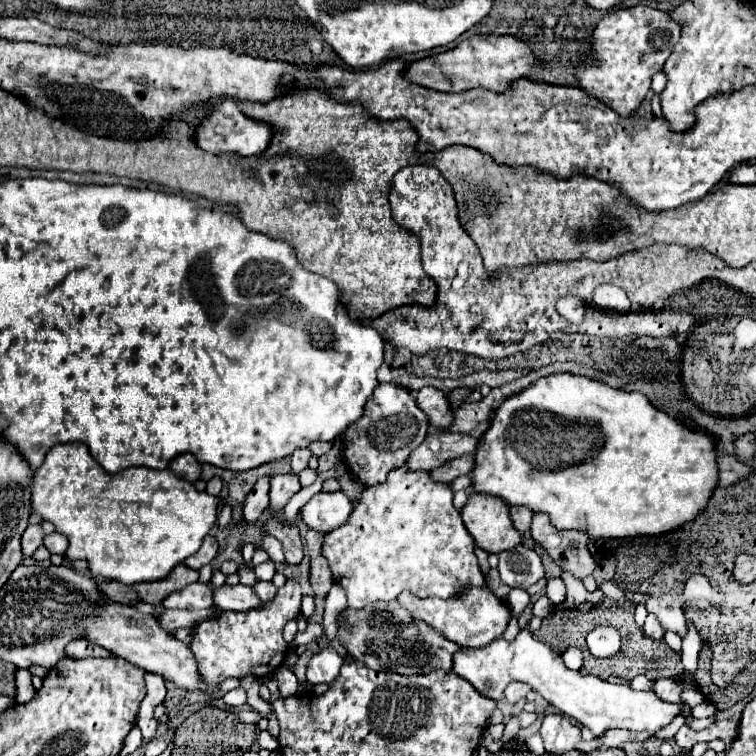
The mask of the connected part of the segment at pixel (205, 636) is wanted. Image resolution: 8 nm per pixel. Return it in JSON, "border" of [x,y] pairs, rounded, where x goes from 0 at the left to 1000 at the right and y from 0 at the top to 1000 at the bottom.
{"border":[[[381,766],[373,779],[368,779],[362,795],[352,798],[349,806],[312,811],[312,808],[294,808],[280,819],[267,821],[257,832],[254,864],[262,872],[262,885],[272,903],[294,903],[302,896],[354,896],[360,893],[378,869],[381,853],[373,845],[373,832],[381,821],[397,813],[399,782],[389,766]]]}

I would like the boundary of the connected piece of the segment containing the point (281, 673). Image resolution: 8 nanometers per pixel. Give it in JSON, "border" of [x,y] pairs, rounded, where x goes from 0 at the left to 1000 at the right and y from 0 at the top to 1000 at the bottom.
{"border":[[[370,882],[368,888],[365,888],[365,896],[368,896],[368,911],[370,911],[370,919],[389,919],[392,914],[394,914],[394,898],[392,898],[392,893],[384,888],[384,885],[378,885],[378,882]]]}

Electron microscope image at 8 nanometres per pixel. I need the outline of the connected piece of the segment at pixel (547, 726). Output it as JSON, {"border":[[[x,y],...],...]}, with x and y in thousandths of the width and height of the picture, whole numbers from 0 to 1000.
{"border":[[[722,946],[714,962],[714,975],[720,980],[722,993],[733,999],[757,993],[759,985],[770,978],[767,964],[749,946]]]}

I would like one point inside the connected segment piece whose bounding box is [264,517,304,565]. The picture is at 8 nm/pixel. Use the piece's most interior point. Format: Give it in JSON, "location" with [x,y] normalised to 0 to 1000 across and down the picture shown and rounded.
{"location":[385,718]}

